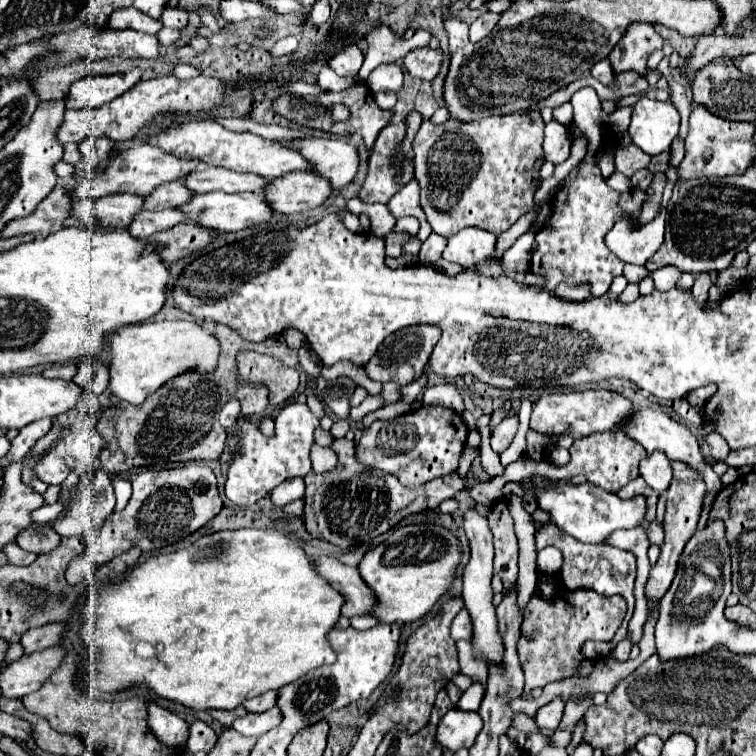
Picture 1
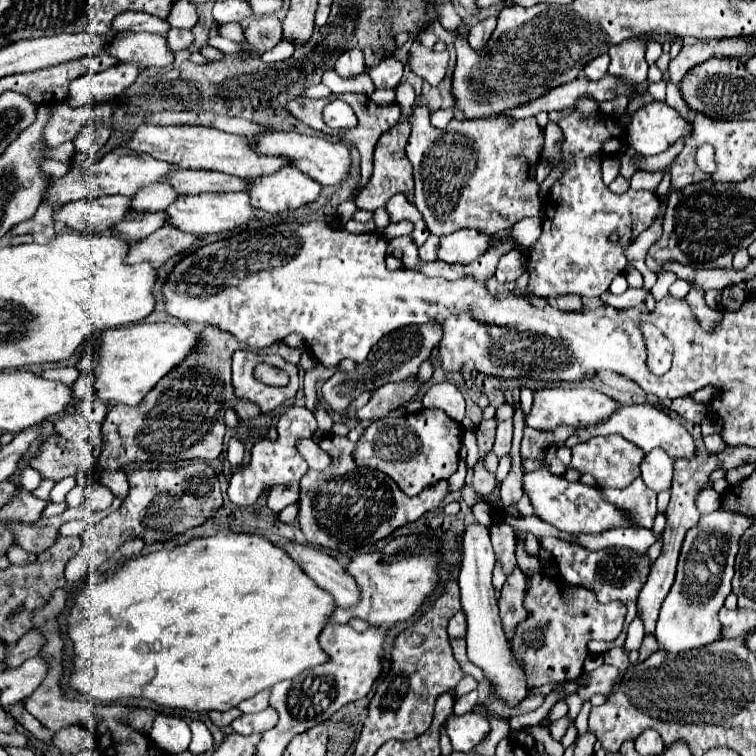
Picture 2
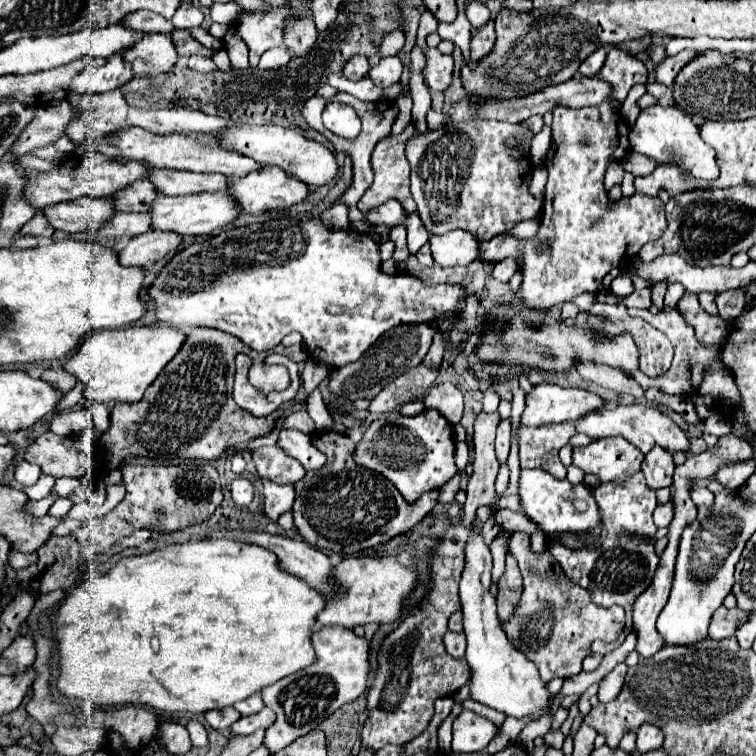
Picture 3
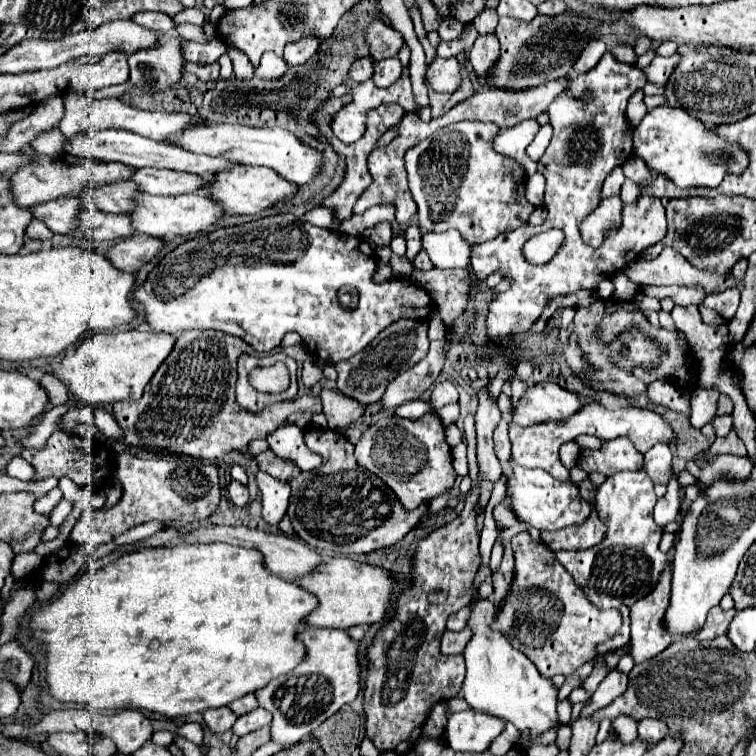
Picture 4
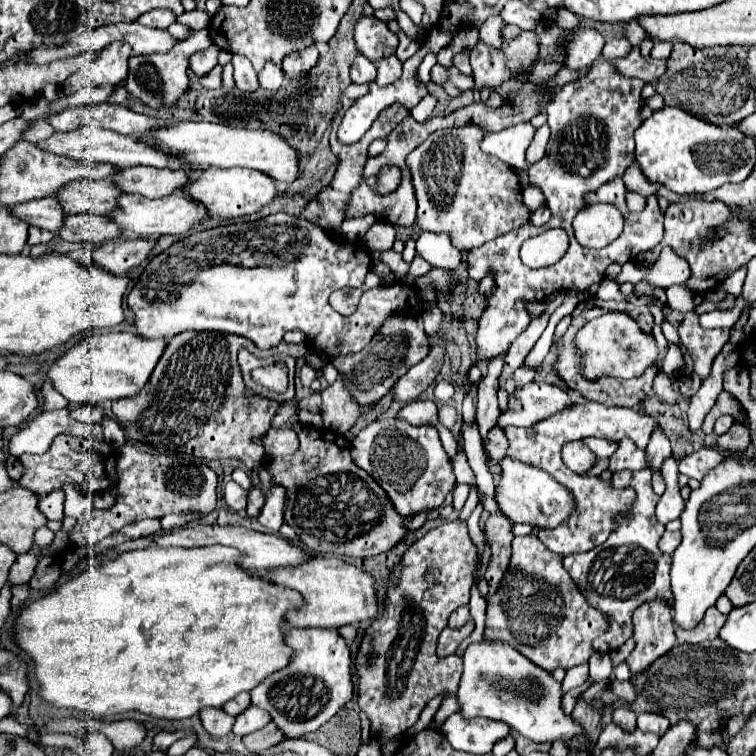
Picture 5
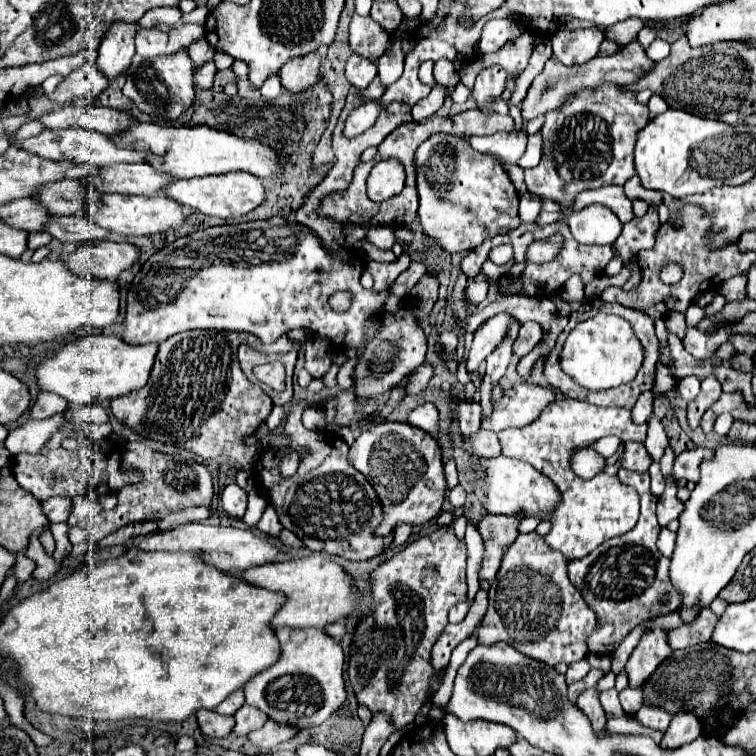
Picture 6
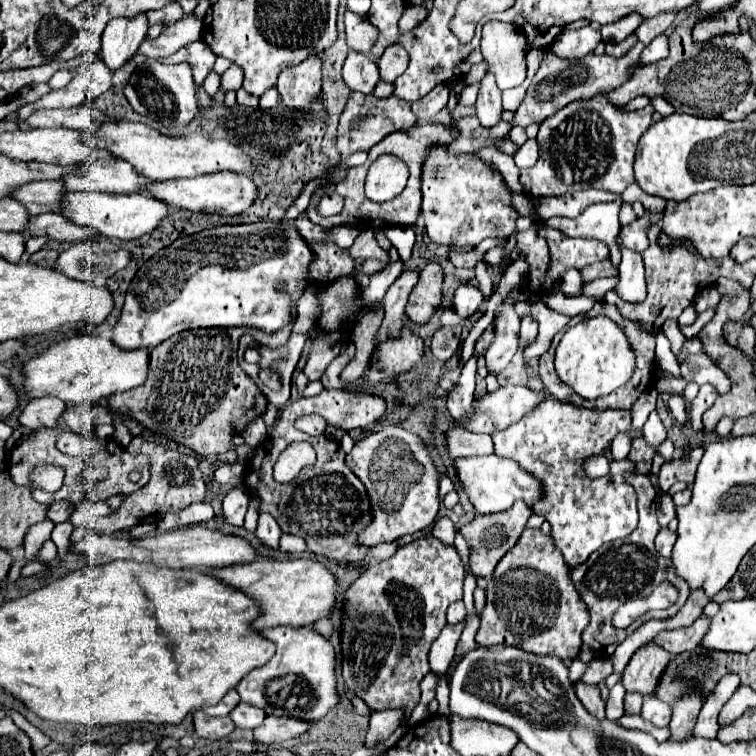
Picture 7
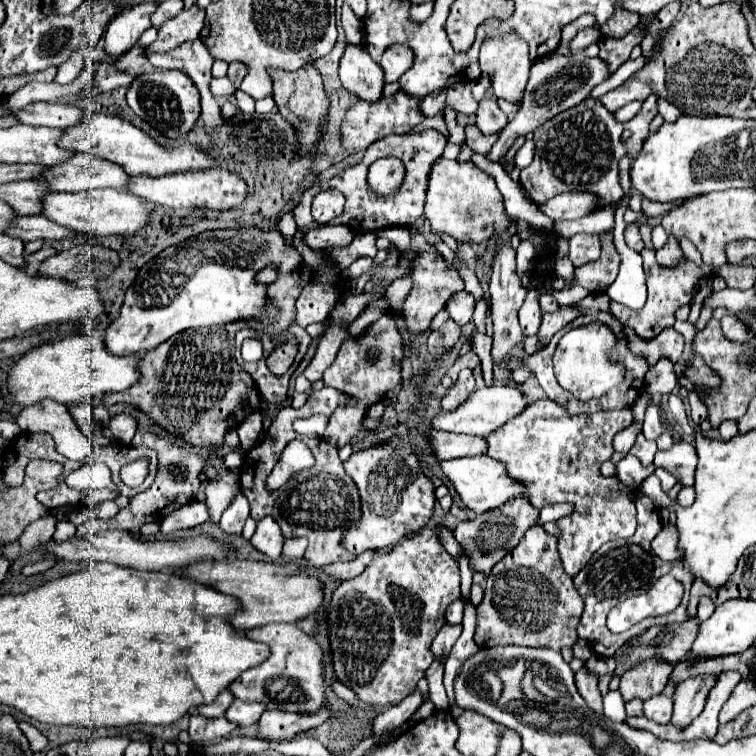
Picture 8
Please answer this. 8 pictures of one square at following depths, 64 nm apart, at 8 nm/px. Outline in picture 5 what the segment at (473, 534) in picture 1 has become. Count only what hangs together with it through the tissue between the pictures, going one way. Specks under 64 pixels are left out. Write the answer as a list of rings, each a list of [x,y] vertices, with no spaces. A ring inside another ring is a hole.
[[[482,638],[466,648],[464,674],[456,698],[460,700],[460,714],[464,718],[484,716],[490,720],[502,720],[514,732],[534,742],[552,744],[554,740],[564,738],[570,746],[570,738],[582,732],[582,728],[570,716],[564,716],[560,708],[560,684],[552,678],[552,674],[544,672],[510,644],[500,640]]]

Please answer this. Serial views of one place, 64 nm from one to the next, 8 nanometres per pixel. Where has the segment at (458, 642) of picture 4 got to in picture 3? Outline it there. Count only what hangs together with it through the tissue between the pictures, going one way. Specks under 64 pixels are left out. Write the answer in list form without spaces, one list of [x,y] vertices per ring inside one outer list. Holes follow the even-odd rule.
[[[448,632],[444,636],[444,644],[450,656],[454,658],[464,658],[464,650],[466,650],[466,636],[464,634],[452,634]]]

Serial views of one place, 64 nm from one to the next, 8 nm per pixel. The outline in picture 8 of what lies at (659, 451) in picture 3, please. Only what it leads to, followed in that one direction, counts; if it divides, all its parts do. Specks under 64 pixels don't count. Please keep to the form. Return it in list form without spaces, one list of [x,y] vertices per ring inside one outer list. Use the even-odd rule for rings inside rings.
[[[652,404],[646,408],[646,418],[644,418],[644,426],[642,426],[642,434],[648,440],[658,440],[660,434],[664,432],[662,422],[660,422],[660,414],[658,414],[658,406]]]

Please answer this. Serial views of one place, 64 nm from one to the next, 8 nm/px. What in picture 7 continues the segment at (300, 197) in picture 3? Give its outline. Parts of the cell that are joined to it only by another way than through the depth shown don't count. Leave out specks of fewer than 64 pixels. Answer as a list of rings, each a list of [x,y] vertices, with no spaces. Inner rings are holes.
[[[216,172],[216,174],[208,174],[208,176],[198,176],[198,178],[152,182],[146,186],[146,192],[156,196],[158,200],[166,200],[166,204],[172,204],[176,208],[204,212],[204,214],[218,214],[218,216],[242,214],[258,198],[258,188],[256,188],[254,180],[250,176],[238,174],[238,172]]]

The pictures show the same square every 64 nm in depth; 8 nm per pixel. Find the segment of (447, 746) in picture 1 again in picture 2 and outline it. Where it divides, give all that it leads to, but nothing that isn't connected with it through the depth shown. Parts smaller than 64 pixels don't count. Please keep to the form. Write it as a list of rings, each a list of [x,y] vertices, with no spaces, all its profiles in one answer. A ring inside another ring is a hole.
[[[468,712],[462,716],[450,714],[444,730],[454,750],[470,752],[484,738],[484,732],[488,732],[488,720],[476,712]]]

